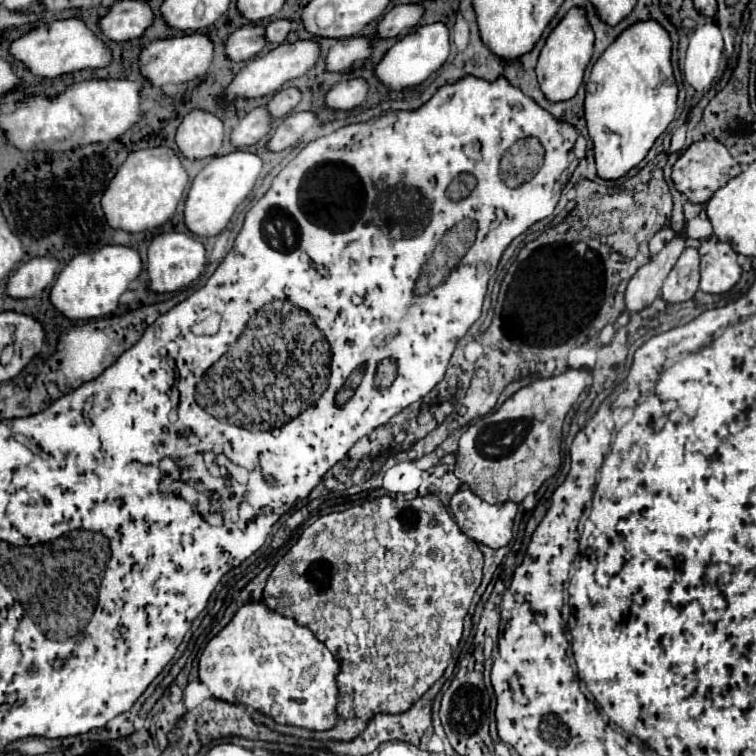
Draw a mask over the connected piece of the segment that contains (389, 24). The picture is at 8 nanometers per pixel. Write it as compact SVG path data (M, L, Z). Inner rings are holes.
M402 4L402 6L394 6L388 14L384 14L384 18L378 22L376 28L376 38L394 38L400 32L414 28L420 20L420 16L424 14L424 10L416 4Z

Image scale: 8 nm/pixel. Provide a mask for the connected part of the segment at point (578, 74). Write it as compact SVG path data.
M572 8L562 22L550 32L538 64L536 64L536 76L538 76L538 84L540 90L544 92L544 96L550 102L564 102L576 96L582 80L584 80L584 72L586 66L592 58L592 46L594 46L594 32L590 30L588 20L584 18L584 10L582 8Z

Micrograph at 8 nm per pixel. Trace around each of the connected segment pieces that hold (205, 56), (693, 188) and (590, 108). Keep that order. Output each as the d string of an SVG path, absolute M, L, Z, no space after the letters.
M186 34L186 36L156 40L148 44L138 56L140 74L158 88L166 84L182 84L194 80L208 70L210 62L212 62L212 42L204 34Z
M706 136L702 142L692 142L678 156L678 160L674 162L674 168L672 168L672 180L674 180L676 190L682 192L690 202L696 202L696 204L708 202L710 196L736 174L740 174L740 164L730 156L726 146L712 136Z
M638 22L638 26L626 28L592 66L586 82L584 118L594 142L596 174L602 180L626 176L674 120L678 88L670 64L670 44L668 32L658 22Z

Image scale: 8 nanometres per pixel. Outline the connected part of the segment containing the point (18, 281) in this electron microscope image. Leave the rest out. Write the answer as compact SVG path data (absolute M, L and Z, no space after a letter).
M32 258L18 266L6 284L6 296L10 298L32 298L34 294L42 292L46 286L52 284L56 274L58 262L52 258Z

